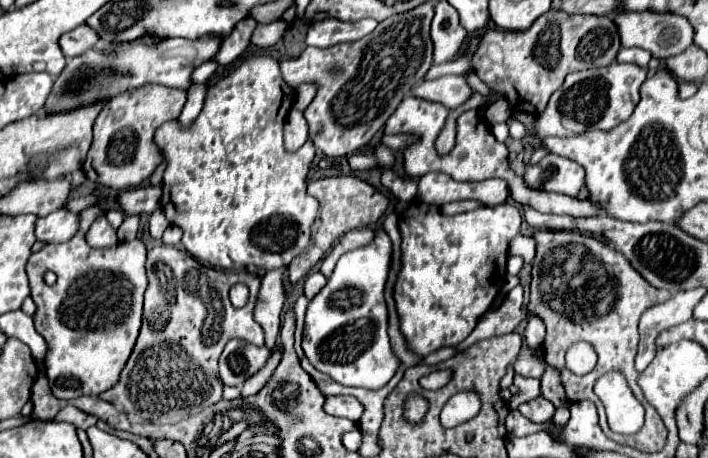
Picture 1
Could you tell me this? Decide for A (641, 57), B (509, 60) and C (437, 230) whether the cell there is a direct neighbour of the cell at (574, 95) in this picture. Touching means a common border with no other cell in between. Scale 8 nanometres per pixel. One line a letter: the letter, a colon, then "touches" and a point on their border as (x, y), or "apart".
A: touches (632, 62)
B: touches (564, 79)
C: apart

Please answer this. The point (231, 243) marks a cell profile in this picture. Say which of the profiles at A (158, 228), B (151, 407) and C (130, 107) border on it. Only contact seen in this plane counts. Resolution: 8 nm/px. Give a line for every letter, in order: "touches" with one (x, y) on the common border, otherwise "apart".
A: touches (164, 214)
B: touches (228, 270)
C: touches (154, 136)

